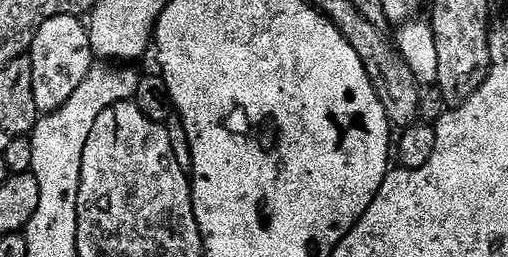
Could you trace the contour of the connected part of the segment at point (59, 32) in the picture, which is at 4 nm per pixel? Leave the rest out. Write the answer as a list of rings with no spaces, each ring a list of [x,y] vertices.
[[[77,16],[49,18],[49,22],[45,22],[41,30],[37,30],[29,55],[32,60],[36,108],[40,114],[55,112],[65,106],[69,98],[73,98],[73,90],[77,90],[77,86],[81,86],[81,82],[85,82],[85,78],[91,73],[93,53],[88,25]]]

